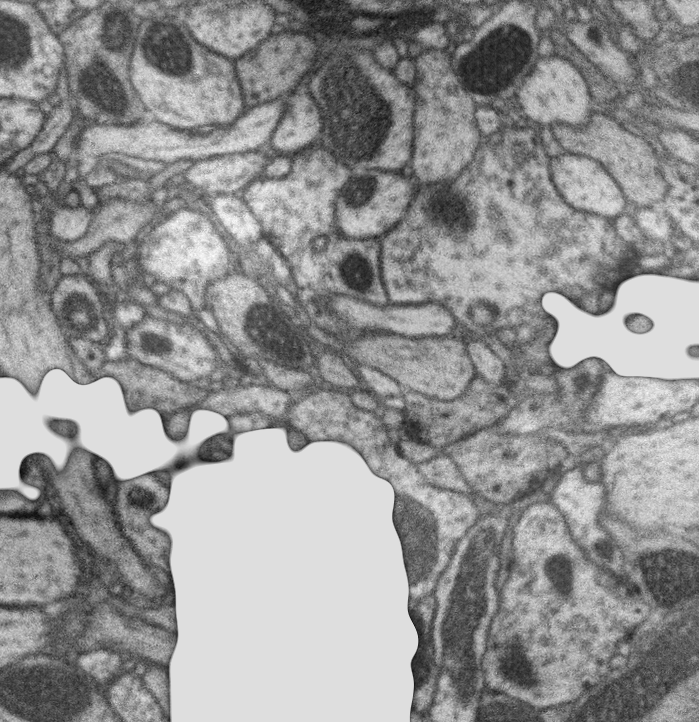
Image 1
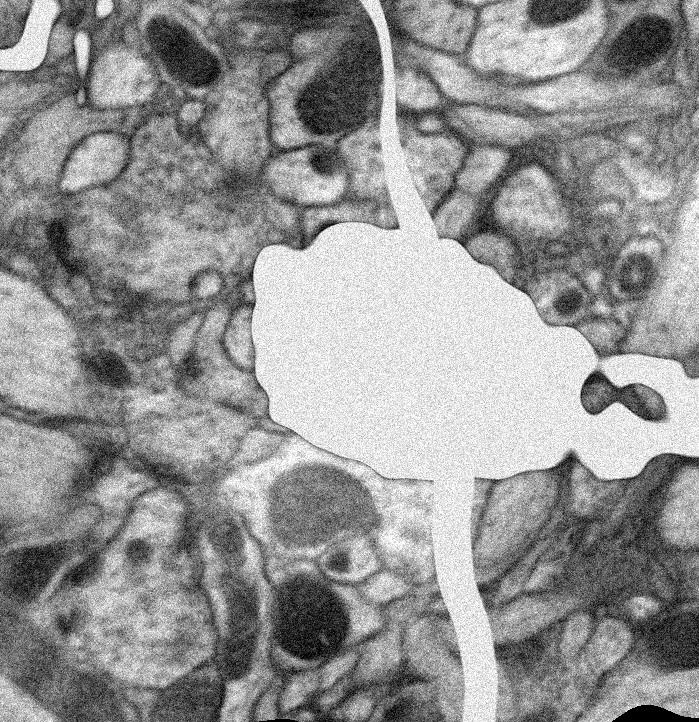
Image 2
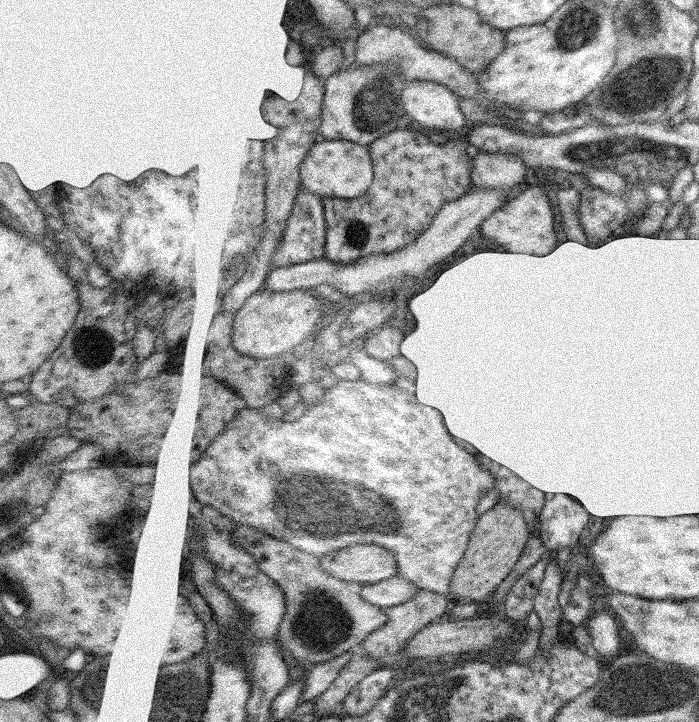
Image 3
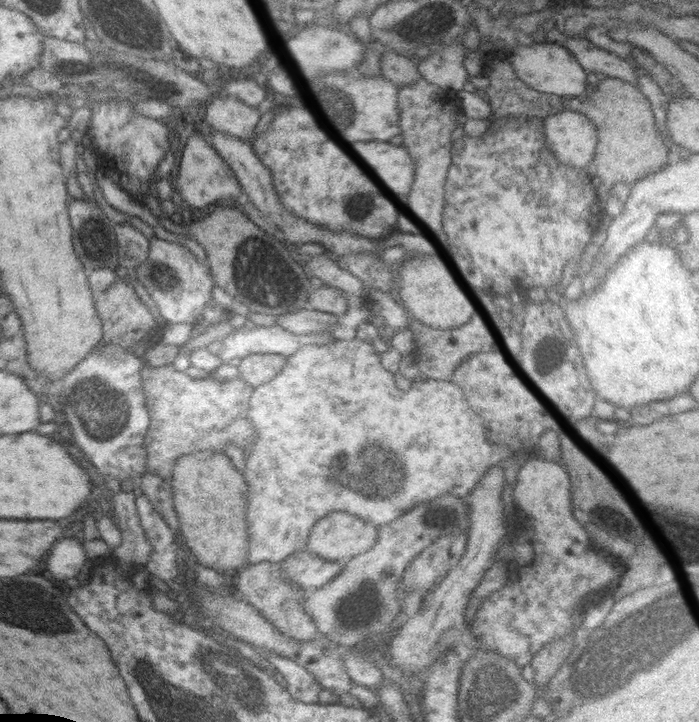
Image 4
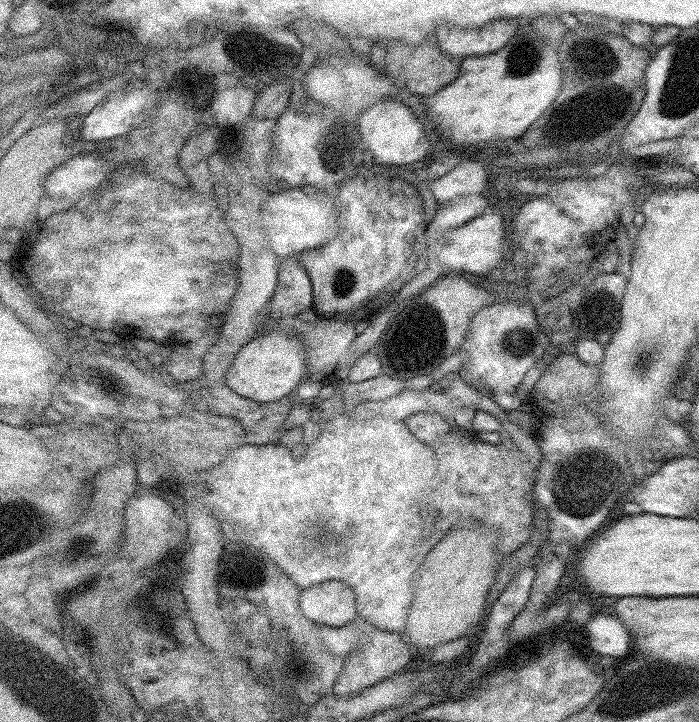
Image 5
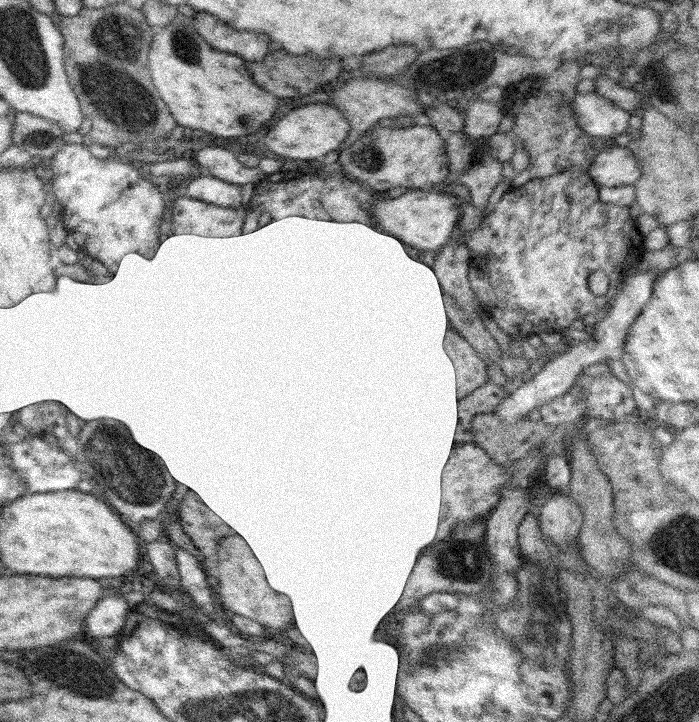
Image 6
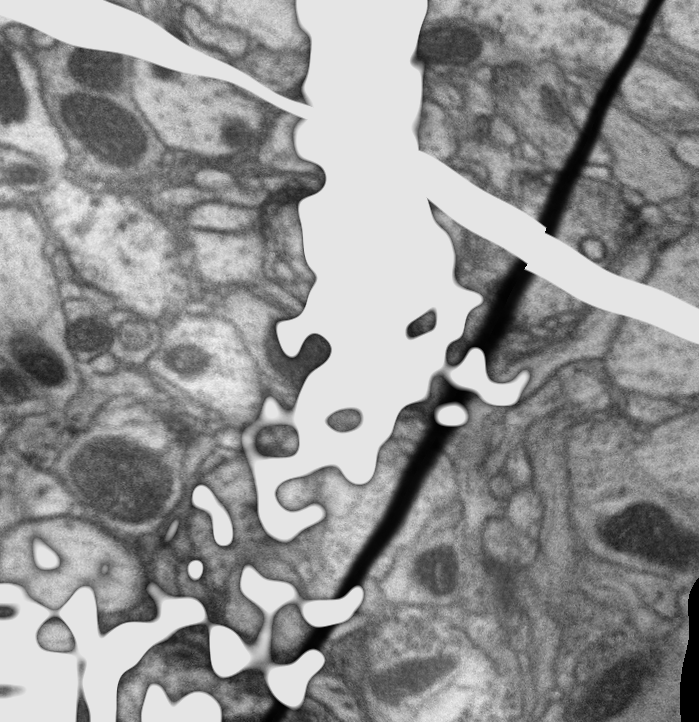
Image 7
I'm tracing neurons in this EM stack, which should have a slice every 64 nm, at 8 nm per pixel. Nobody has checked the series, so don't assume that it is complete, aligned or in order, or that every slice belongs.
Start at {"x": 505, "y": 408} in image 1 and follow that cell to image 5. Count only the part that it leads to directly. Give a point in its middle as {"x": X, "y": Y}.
{"x": 263, "y": 421}

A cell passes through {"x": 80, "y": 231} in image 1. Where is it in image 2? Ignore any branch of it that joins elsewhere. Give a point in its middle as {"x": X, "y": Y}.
{"x": 649, "y": 188}

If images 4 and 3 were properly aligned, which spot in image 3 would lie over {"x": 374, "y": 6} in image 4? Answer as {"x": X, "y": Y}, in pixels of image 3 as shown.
{"x": 352, "y": 4}

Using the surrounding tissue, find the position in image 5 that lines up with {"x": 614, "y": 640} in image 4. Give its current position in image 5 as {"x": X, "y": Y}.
{"x": 58, "y": 678}

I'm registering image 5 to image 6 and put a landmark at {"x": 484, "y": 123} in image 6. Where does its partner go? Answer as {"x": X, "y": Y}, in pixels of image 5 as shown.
{"x": 232, "y": 112}

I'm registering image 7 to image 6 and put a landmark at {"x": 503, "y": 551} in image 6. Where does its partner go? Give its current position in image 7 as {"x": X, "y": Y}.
{"x": 470, "y": 560}

